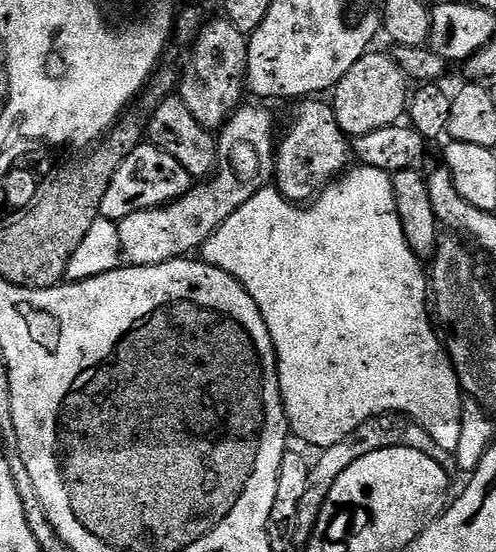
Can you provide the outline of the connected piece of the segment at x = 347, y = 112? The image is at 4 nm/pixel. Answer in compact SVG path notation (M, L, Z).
M369 53L359 59L354 69L350 69L350 73L346 73L346 77L342 77L342 81L336 84L330 106L345 135L355 137L362 133L374 133L374 129L397 126L403 120L400 119L403 115L405 118L410 107L408 87L408 76L391 54Z

